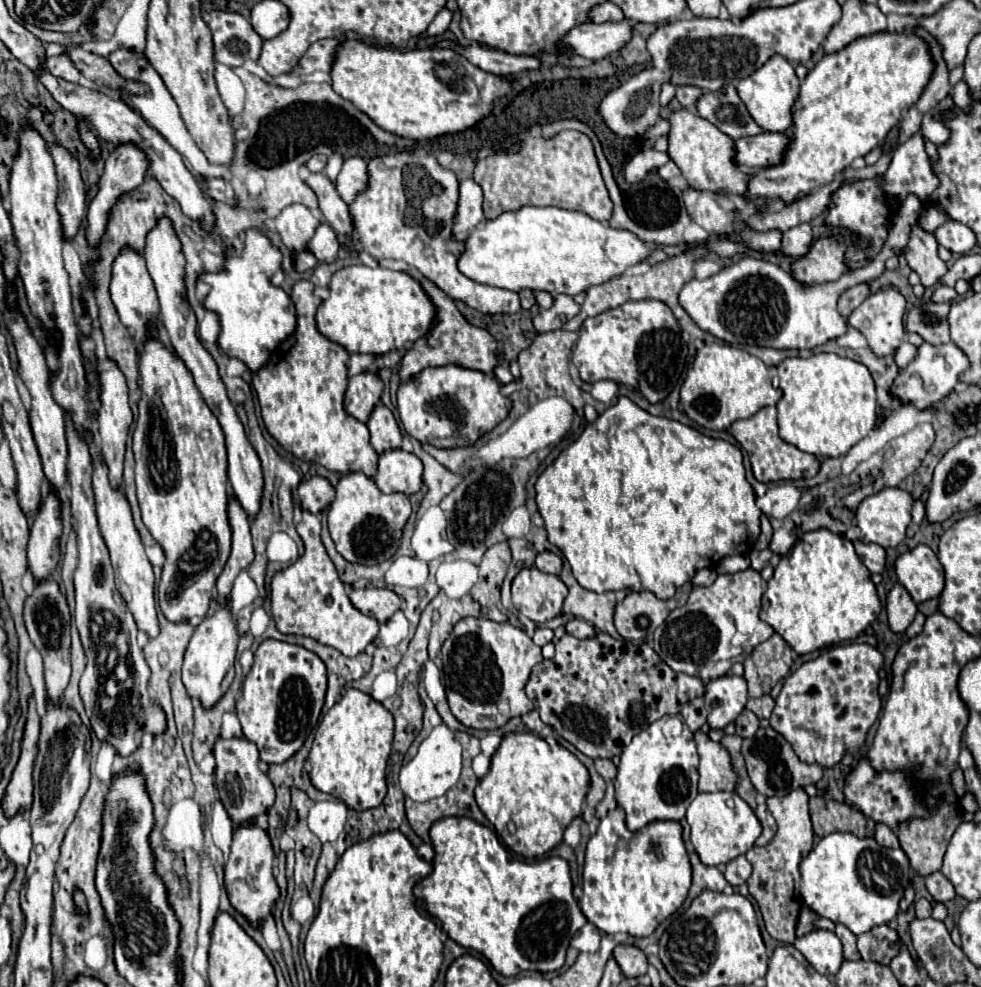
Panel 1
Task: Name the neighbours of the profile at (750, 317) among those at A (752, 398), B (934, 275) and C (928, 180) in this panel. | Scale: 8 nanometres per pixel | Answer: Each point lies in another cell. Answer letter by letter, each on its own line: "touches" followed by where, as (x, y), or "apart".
A: touches (729, 343)
B: touches (909, 234)
C: touches (914, 194)

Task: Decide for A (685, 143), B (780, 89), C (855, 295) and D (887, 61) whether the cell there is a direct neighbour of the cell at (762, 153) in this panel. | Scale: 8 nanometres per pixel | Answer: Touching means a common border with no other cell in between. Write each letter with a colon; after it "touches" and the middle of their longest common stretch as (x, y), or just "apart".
A: touches (736, 161)
B: touches (777, 131)
C: apart
D: touches (781, 160)

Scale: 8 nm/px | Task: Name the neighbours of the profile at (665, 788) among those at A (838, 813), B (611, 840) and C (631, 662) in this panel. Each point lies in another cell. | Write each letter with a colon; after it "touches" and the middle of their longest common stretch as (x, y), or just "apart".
A: apart
B: touches (645, 824)
C: touches (646, 727)

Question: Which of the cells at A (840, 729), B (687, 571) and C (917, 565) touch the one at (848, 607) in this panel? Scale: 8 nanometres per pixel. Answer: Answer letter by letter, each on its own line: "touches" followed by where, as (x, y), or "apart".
A: touches (837, 644)
B: apart
C: apart

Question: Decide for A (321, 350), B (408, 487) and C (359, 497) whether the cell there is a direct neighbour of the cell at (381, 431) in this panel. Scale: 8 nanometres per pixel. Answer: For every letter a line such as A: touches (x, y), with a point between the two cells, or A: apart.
A: touches (369, 439)
B: touches (388, 449)
C: apart

